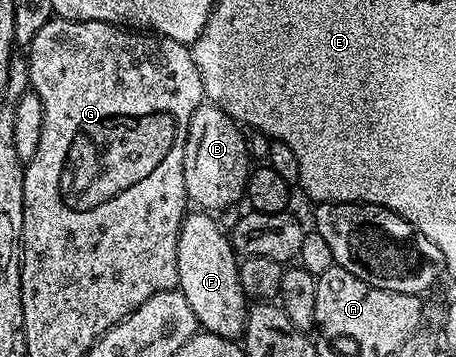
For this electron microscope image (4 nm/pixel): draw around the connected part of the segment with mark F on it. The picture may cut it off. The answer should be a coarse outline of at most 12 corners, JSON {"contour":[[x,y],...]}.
{"contour":[[209,212],[186,213],[177,289],[202,331],[237,340],[239,255]]}

